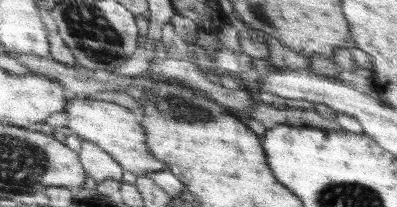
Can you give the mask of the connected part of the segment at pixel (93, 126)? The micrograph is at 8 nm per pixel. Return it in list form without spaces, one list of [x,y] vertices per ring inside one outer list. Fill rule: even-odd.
[[[71,97],[65,105],[64,111],[68,113],[68,129],[75,133],[79,139],[91,141],[101,147],[108,155],[117,161],[123,170],[131,171],[139,178],[146,173],[168,168],[167,164],[156,159],[146,145],[146,134],[140,117],[136,119],[134,113],[130,113],[126,107],[120,107],[116,103],[106,101],[86,101]]]

